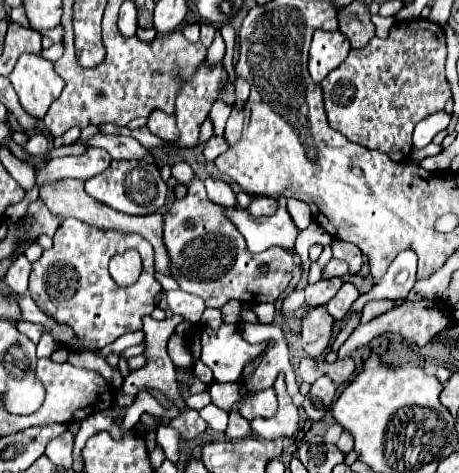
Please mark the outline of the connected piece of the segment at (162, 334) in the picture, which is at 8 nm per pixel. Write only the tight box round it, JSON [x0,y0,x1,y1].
[114,315,184,408]

